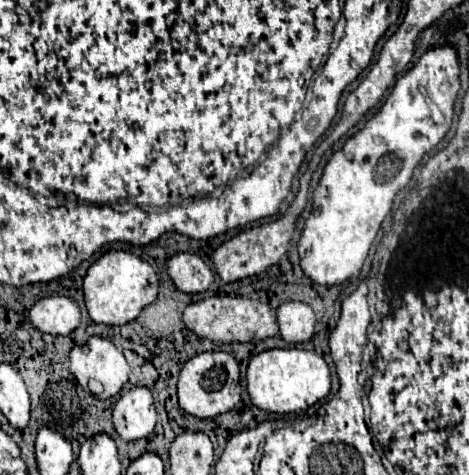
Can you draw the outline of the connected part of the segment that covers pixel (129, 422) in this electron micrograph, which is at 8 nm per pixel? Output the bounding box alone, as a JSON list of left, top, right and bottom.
[113,386,157,442]

